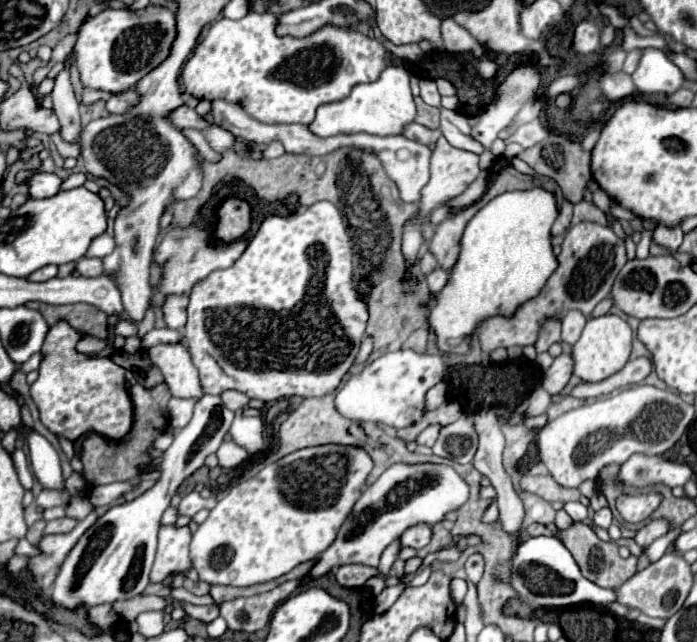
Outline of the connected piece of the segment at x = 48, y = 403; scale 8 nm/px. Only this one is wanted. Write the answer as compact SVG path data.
M66 320L50 326L42 344L42 362L38 380L30 386L30 396L38 406L42 424L70 442L96 432L108 440L120 442L132 428L132 398L126 388L126 370L112 362L112 358L92 358L78 352L76 344L84 334L72 328Z

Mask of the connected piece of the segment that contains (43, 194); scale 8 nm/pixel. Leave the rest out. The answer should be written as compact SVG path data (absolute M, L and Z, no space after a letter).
M38 172L26 180L30 198L48 198L60 190L60 178L50 172Z

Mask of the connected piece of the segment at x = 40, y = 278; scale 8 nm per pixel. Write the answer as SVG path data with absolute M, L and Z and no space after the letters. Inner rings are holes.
M50 264L50 266L44 266L44 268L36 270L36 272L32 272L32 274L28 276L28 280L32 280L32 282L46 282L46 280L54 278L56 274L58 274L58 266Z

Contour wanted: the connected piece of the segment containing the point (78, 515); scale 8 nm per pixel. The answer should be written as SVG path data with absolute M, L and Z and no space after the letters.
M74 496L74 498L70 498L70 502L66 506L66 516L74 518L74 520L84 520L92 510L94 510L94 506L88 502L86 496Z

